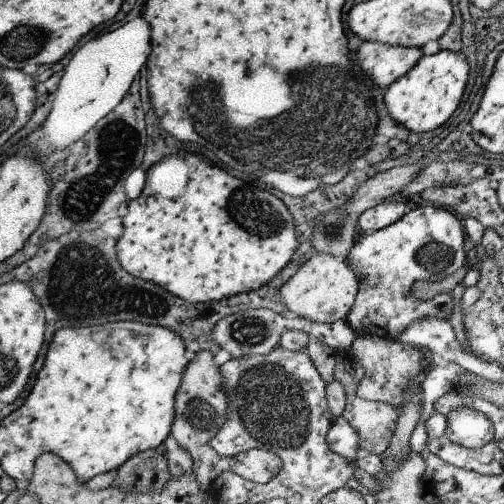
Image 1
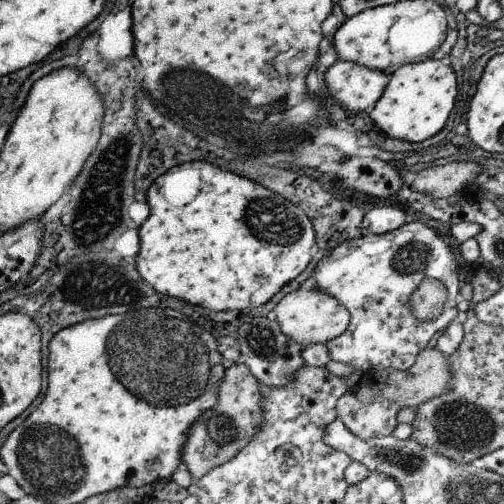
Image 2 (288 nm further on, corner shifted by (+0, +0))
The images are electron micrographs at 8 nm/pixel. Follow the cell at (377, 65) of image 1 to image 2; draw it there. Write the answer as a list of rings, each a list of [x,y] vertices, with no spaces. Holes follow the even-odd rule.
[[[335,62],[325,70],[325,88],[329,96],[351,114],[369,112],[385,92],[389,76],[379,70],[363,68],[349,62]]]

